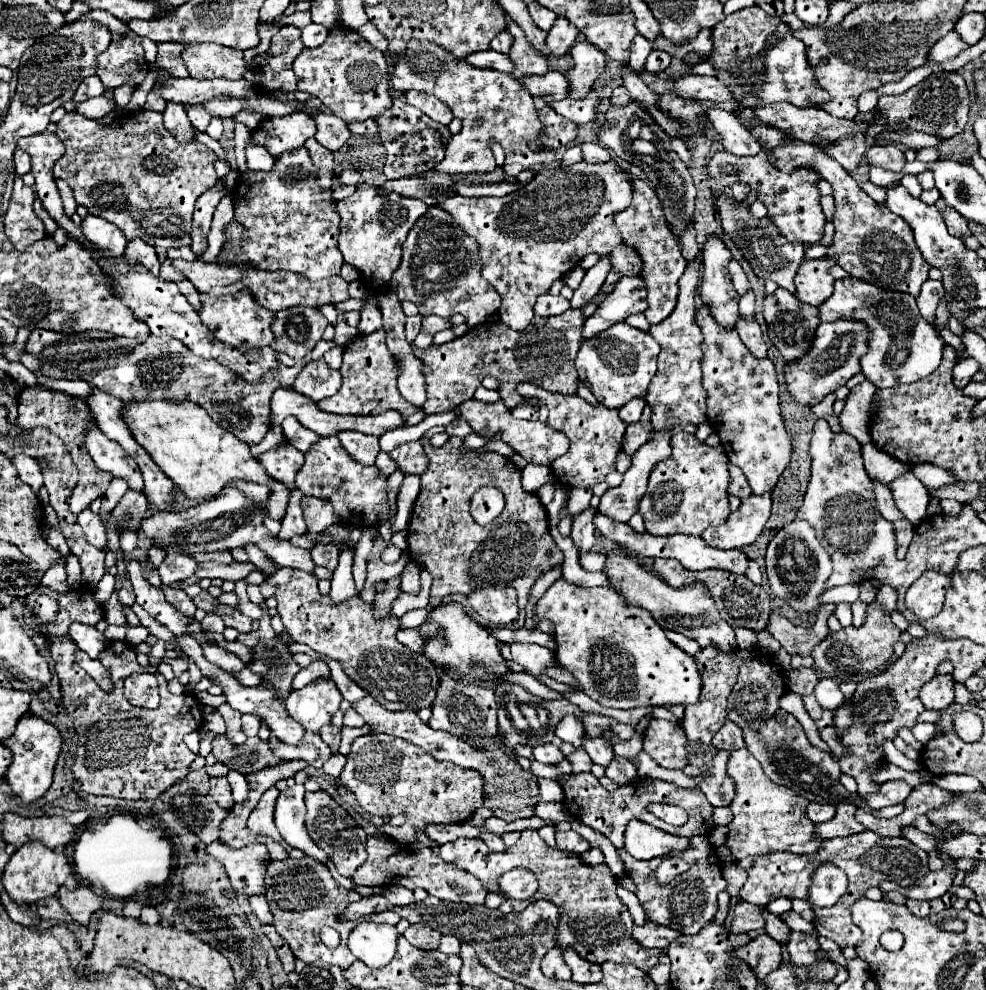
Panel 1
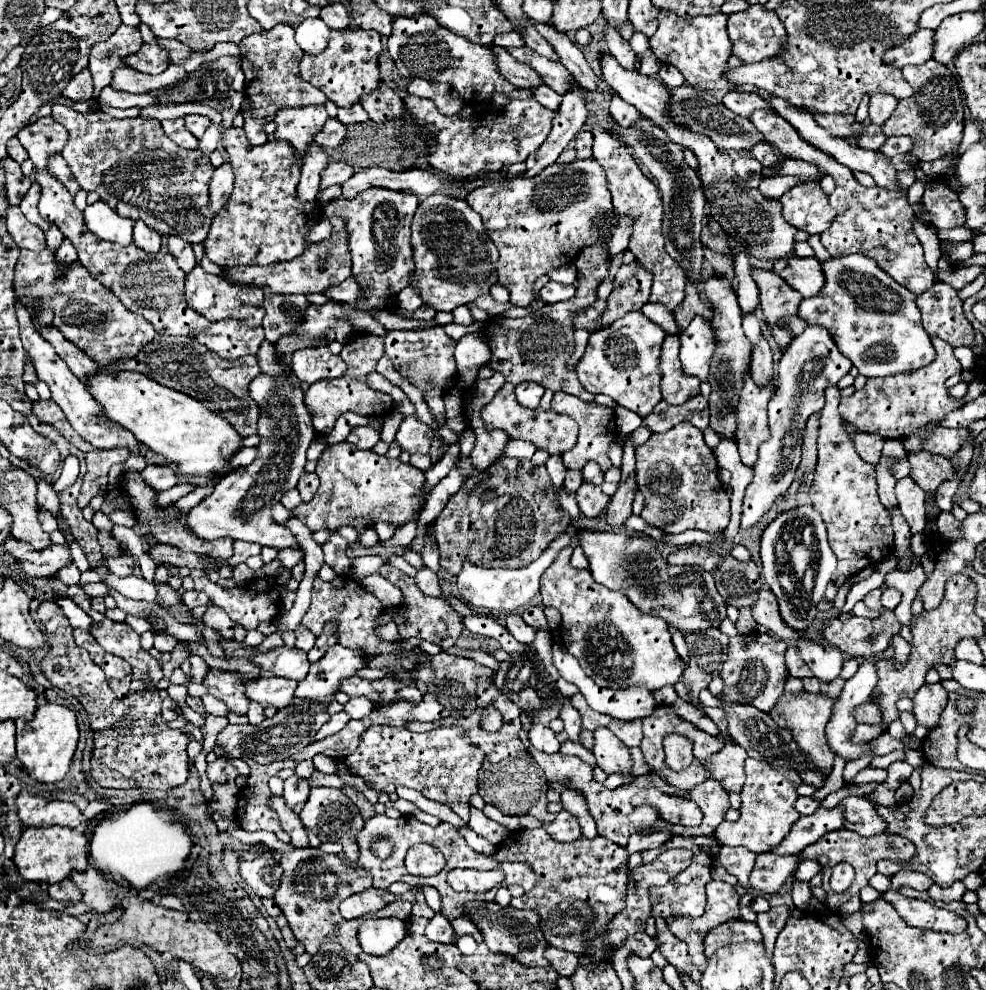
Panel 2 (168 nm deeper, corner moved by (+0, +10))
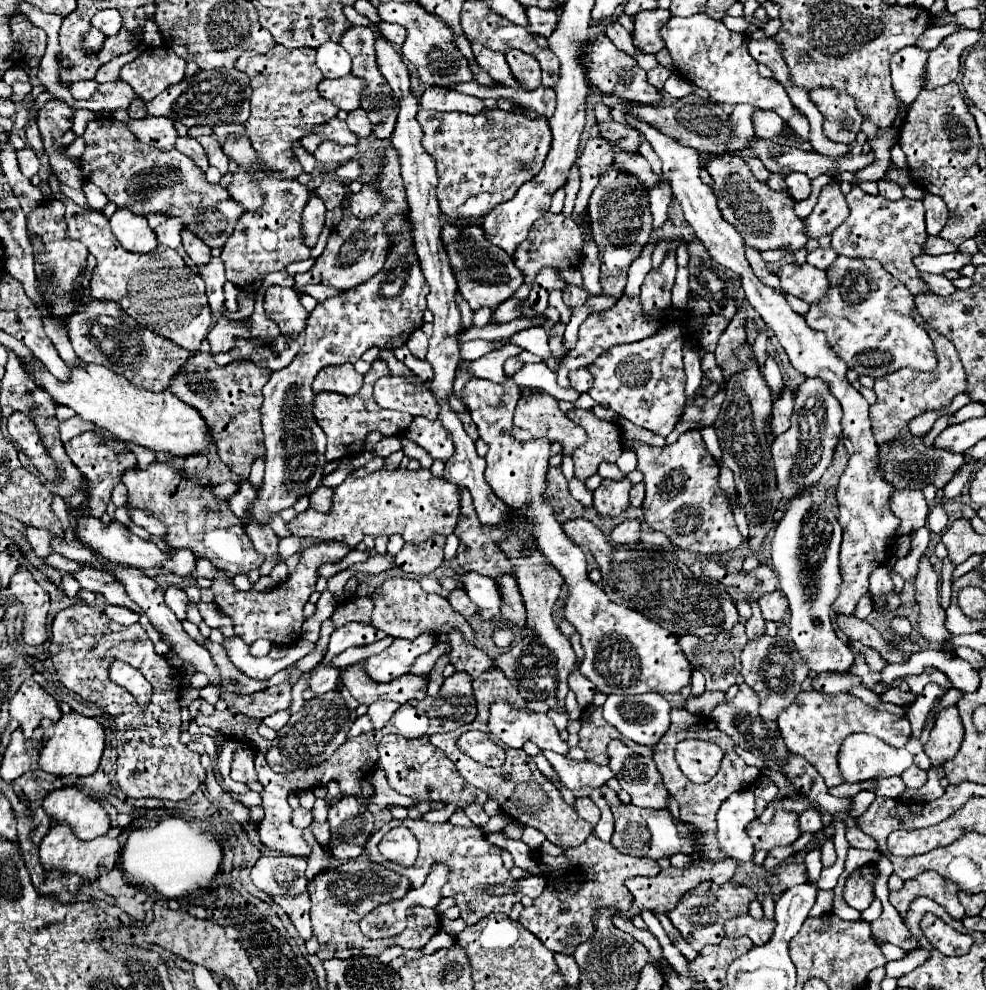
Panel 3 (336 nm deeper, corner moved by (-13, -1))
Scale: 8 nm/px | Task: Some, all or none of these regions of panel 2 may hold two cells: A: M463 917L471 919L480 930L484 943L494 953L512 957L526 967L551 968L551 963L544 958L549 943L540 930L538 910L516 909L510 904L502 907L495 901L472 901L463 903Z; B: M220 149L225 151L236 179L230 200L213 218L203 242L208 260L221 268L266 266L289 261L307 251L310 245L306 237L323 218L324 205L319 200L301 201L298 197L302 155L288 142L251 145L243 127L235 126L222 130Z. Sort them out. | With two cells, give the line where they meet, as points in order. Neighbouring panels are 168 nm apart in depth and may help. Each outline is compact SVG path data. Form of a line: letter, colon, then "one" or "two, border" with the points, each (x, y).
A: one
B: one

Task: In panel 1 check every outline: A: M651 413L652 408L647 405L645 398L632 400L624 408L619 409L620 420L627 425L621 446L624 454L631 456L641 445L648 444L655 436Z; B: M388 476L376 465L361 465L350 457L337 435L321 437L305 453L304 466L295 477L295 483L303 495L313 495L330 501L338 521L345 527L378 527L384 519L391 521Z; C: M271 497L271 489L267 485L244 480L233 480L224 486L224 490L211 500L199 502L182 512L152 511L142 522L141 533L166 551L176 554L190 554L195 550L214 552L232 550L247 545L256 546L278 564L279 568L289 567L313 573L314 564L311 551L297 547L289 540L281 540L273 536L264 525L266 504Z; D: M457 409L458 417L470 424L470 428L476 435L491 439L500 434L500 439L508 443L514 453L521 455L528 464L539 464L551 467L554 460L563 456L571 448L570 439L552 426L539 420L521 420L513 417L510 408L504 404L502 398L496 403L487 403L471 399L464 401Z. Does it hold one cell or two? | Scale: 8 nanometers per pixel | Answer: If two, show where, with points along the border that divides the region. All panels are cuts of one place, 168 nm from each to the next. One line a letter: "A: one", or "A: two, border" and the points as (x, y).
A: two, border (646, 404), (642, 409), (639, 419), (627, 426)
B: one
C: one
D: one

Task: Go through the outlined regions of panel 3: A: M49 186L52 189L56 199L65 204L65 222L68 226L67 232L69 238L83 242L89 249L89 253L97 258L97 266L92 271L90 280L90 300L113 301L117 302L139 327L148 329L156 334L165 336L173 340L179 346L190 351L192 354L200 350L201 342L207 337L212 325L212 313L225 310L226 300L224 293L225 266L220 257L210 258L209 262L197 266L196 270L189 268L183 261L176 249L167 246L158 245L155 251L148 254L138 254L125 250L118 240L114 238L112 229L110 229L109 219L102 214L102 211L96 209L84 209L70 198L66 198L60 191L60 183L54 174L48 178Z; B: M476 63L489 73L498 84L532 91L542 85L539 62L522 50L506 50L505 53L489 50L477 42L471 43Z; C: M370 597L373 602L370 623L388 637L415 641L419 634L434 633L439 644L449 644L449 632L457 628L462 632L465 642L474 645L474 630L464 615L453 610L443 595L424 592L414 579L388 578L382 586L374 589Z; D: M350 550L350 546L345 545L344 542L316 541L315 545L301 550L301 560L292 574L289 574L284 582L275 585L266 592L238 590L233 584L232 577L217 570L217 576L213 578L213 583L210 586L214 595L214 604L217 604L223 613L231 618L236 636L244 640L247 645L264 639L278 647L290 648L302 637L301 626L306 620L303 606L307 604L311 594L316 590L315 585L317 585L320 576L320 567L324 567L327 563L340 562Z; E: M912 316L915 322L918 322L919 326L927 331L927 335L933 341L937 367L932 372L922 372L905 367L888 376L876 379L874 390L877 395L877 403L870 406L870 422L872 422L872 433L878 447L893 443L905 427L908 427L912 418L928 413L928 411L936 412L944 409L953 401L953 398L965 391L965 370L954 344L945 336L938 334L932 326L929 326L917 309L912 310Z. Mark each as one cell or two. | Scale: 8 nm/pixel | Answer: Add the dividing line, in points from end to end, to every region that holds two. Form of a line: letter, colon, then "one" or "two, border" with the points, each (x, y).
A: two, border (196, 269), (204, 283), (205, 296), (209, 309), (212, 312)
B: two, border (504, 53), (505, 61), (512, 75), (521, 86)
C: one
D: one
E: one

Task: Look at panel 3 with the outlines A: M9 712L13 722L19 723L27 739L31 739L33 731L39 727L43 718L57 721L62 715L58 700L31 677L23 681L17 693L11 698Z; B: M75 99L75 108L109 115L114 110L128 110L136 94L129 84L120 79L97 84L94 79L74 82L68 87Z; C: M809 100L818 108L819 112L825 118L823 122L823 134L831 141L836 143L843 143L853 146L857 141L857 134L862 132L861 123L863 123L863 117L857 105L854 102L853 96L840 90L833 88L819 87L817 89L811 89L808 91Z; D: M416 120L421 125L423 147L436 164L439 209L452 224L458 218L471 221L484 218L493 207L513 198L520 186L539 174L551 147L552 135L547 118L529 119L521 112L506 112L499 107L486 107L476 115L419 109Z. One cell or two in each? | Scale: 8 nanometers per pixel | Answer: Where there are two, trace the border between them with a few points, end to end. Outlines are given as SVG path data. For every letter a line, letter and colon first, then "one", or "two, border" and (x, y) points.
A: one
B: two, border (98, 85), (96, 90), (86, 99), (75, 99)
C: one
D: one

